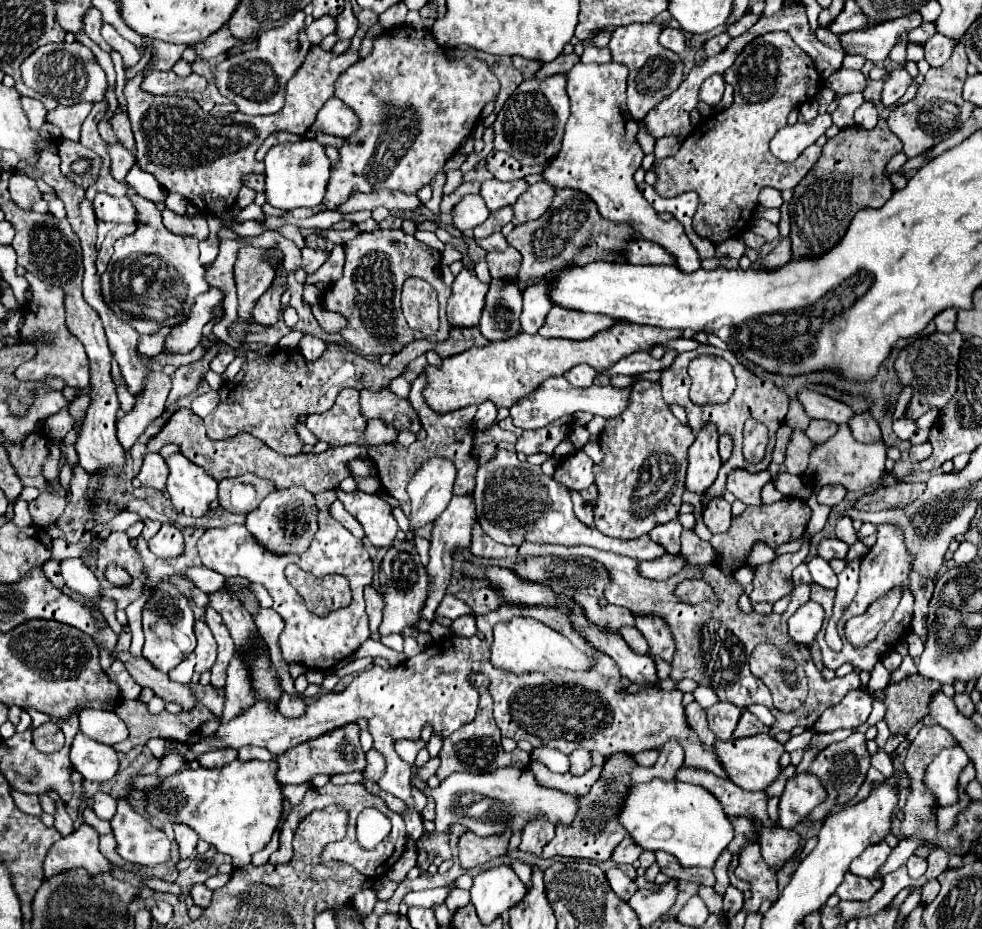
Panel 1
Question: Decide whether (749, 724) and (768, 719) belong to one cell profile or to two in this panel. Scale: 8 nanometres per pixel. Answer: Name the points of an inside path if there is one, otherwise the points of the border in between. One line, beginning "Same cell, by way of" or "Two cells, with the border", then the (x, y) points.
Two cells, with the border (748, 709), (750, 712), (752, 712), (752, 714), (756, 715), (756, 718), (758, 718), (760, 722), (763, 722), (766, 726), (771, 727)

